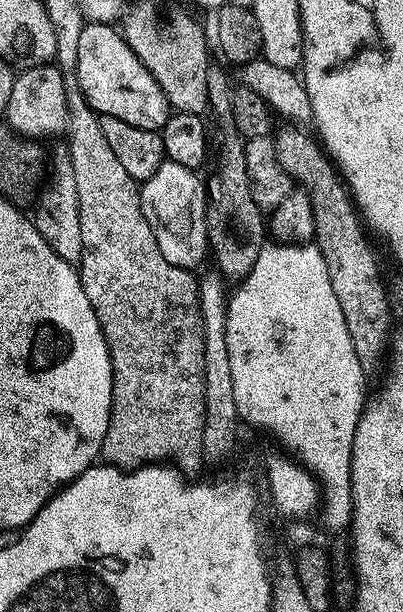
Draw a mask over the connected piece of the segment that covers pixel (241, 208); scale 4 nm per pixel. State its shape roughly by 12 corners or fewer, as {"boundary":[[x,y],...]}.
{"boundary":[[206,70],[212,155],[206,238],[217,270],[241,281],[267,242],[252,201],[230,79]]}

